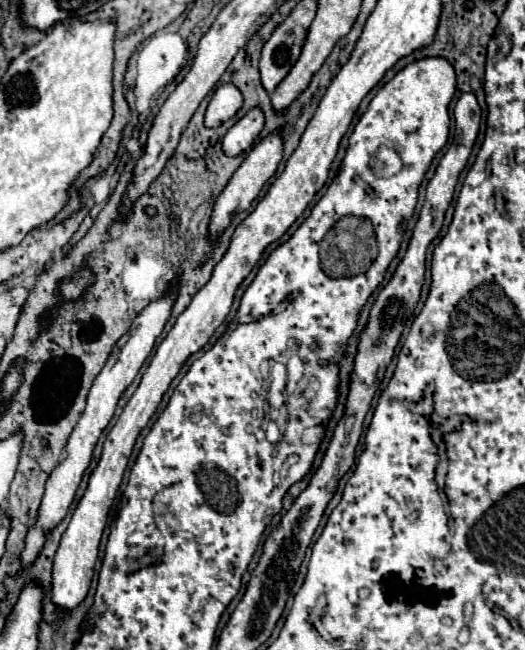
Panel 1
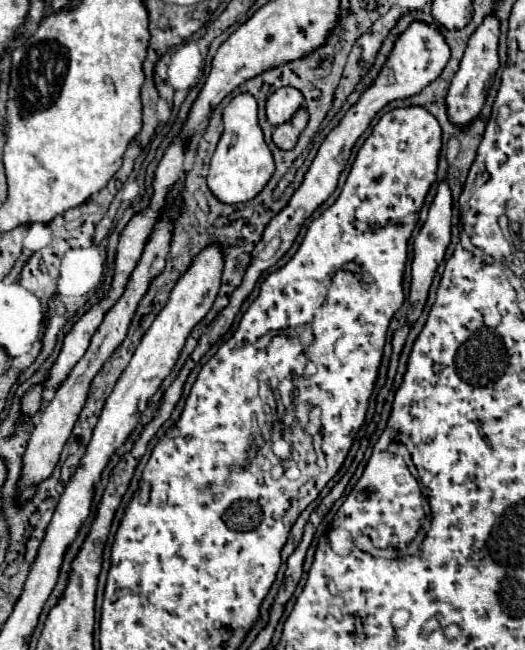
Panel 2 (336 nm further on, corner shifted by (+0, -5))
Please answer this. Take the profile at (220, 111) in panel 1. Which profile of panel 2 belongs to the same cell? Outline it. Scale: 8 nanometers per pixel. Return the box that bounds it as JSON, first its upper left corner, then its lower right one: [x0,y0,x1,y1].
[208,94,274,203]

